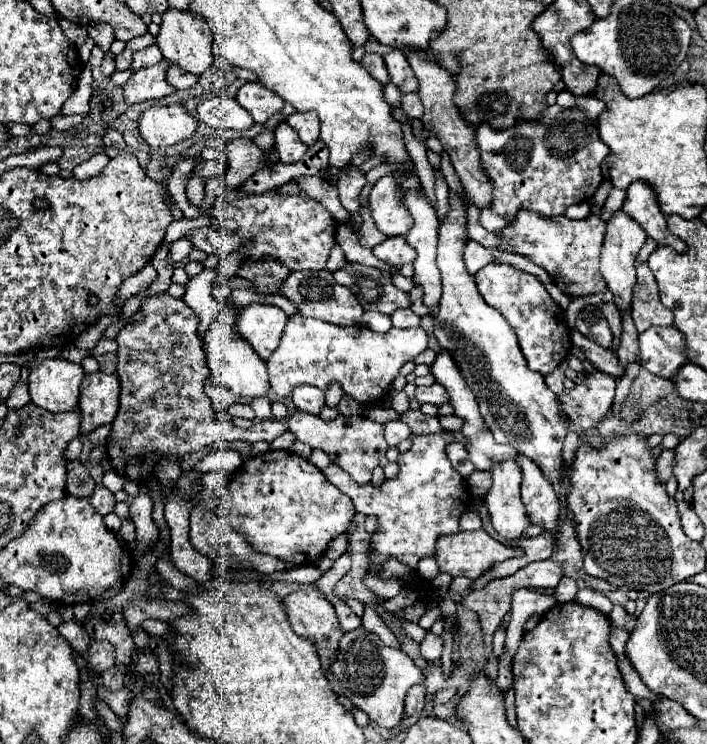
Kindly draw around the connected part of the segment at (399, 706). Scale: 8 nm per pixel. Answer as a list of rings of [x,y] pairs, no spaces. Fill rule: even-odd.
[[[365,628],[343,634],[337,660],[331,664],[331,674],[341,682],[345,696],[381,728],[395,728],[403,720],[403,698],[407,690],[425,680],[423,672],[407,654],[385,646],[379,636]]]

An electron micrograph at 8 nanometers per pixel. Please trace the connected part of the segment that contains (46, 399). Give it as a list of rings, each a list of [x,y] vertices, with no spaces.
[[[63,358],[39,360],[29,374],[31,402],[49,412],[75,410],[79,404],[81,376],[85,376],[81,364]]]

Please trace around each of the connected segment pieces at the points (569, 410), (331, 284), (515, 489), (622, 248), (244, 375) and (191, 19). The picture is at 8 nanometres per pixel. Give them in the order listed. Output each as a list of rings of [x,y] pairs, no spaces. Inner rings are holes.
[[[593,370],[585,374],[581,384],[575,384],[573,390],[563,390],[559,394],[561,408],[581,430],[591,430],[611,408],[615,396],[617,380],[611,374]]]
[[[297,270],[297,272],[291,272],[287,276],[287,280],[279,286],[279,290],[307,318],[317,318],[317,320],[331,322],[331,324],[337,324],[337,326],[355,326],[355,324],[361,322],[363,308],[357,302],[355,294],[349,288],[337,284],[329,270],[317,270],[317,272],[315,270]]]
[[[513,460],[493,464],[493,488],[485,496],[493,528],[503,538],[523,538],[523,530],[531,524],[519,496],[521,468]]]
[[[617,210],[611,216],[611,220],[605,222],[605,226],[607,228],[605,228],[605,240],[603,240],[603,250],[601,250],[601,274],[603,274],[609,290],[613,292],[615,302],[619,304],[619,310],[625,312],[631,308],[631,294],[633,294],[633,286],[635,286],[635,258],[647,238],[647,234],[623,210]]]
[[[221,300],[223,310],[219,312],[215,324],[209,326],[209,330],[203,334],[203,350],[207,356],[207,366],[211,370],[211,378],[223,382],[233,394],[243,394],[243,396],[263,396],[269,390],[269,380],[267,380],[267,366],[257,354],[253,354],[253,348],[241,334],[237,334],[237,314],[239,308],[231,300]]]
[[[169,8],[163,14],[161,30],[157,36],[157,46],[167,60],[171,60],[173,64],[177,64],[179,68],[183,68],[185,72],[191,72],[191,74],[203,74],[213,62],[211,30],[209,30],[209,26],[205,26],[205,22],[201,22],[201,18],[197,18],[197,14],[189,14],[189,10]]]

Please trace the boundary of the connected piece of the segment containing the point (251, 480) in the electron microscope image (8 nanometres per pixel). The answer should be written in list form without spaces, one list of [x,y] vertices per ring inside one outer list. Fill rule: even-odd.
[[[269,450],[265,454],[257,454],[249,458],[239,472],[231,476],[229,488],[223,496],[221,506],[217,508],[217,514],[229,524],[257,550],[281,560],[287,560],[291,564],[313,564],[317,558],[323,556],[327,544],[337,536],[343,534],[349,526],[349,522],[355,516],[355,506],[339,492],[325,476],[323,472],[313,466],[309,460],[281,450]]]

